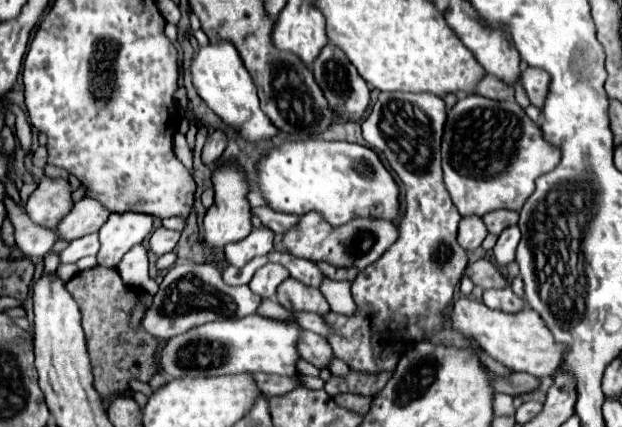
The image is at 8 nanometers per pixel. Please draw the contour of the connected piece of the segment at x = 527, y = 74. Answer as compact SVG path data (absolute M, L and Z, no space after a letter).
M526 67L522 71L522 87L534 107L540 109L544 105L548 85L550 85L550 75L546 71L536 69L536 67Z

